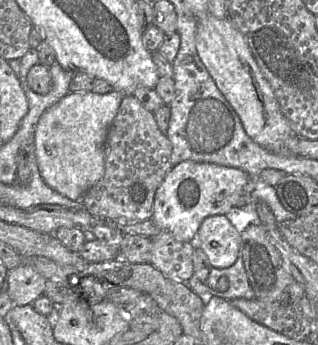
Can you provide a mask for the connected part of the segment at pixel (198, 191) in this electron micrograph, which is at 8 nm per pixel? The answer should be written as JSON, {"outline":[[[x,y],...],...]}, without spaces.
{"outline":[[[182,161],[172,167],[156,191],[153,221],[162,232],[170,233],[179,241],[191,242],[204,219],[227,215],[236,207],[248,182],[249,175],[238,168]]]}

